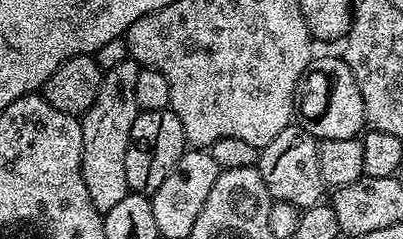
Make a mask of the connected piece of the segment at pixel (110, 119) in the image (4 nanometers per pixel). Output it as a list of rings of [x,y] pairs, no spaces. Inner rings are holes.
[[[123,57],[111,67],[107,66],[96,101],[80,119],[84,185],[88,185],[88,197],[92,205],[96,205],[96,209],[103,213],[131,194],[128,173],[124,173],[124,157],[128,153],[132,125],[139,113],[136,105],[136,77],[139,70],[136,60],[129,57]]]

